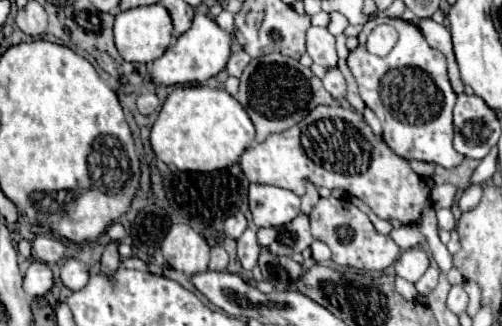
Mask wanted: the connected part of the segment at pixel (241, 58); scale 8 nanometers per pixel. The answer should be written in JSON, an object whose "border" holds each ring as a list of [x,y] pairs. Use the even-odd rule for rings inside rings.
{"border":[[[245,51],[233,53],[231,59],[229,59],[229,63],[227,63],[227,73],[229,73],[231,77],[239,77],[239,75],[243,73],[243,69],[247,67],[249,61],[251,61],[251,57],[249,57]]]}

